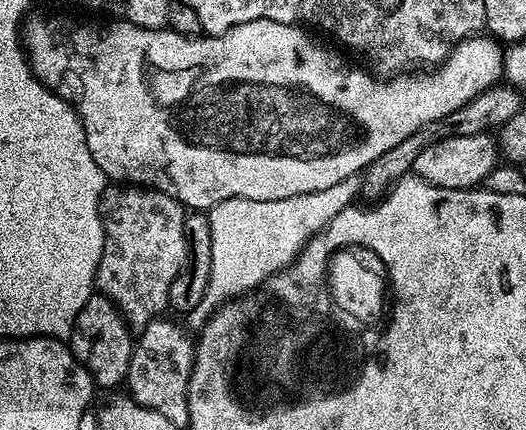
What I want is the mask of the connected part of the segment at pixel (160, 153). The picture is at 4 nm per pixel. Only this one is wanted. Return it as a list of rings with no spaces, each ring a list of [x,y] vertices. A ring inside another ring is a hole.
[[[29,17],[27,23],[32,25],[32,50],[27,54],[28,63],[32,65],[35,78],[47,90],[53,90],[59,101],[72,105],[86,132],[90,156],[94,156],[94,164],[98,164],[105,179],[160,190],[172,198],[177,198],[192,212],[207,212],[231,198],[286,200],[290,196],[302,196],[315,190],[325,190],[342,180],[359,175],[372,161],[388,152],[390,148],[397,147],[406,137],[419,132],[431,122],[444,120],[456,109],[461,109],[467,102],[477,98],[484,90],[497,85],[504,72],[505,51],[501,43],[491,36],[465,38],[448,53],[443,62],[429,69],[432,70],[429,74],[404,72],[387,80],[377,80],[371,73],[368,75],[360,70],[348,70],[347,64],[338,55],[331,54],[324,46],[316,46],[315,40],[307,34],[307,29],[299,30],[299,25],[291,22],[250,20],[246,24],[230,28],[225,34],[188,37],[167,28],[146,30],[138,28],[130,21],[119,21],[112,22],[109,26],[68,26],[63,30],[56,18]]]

